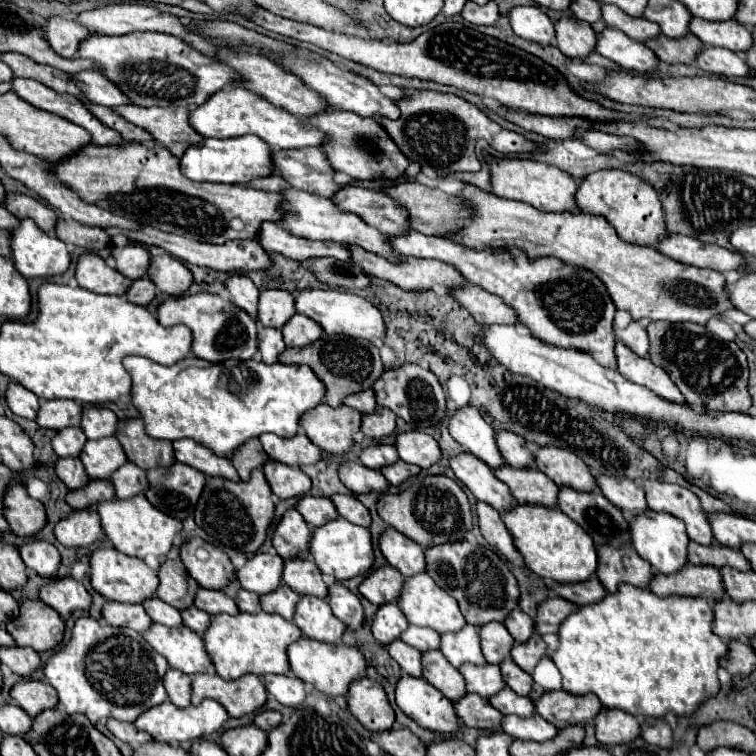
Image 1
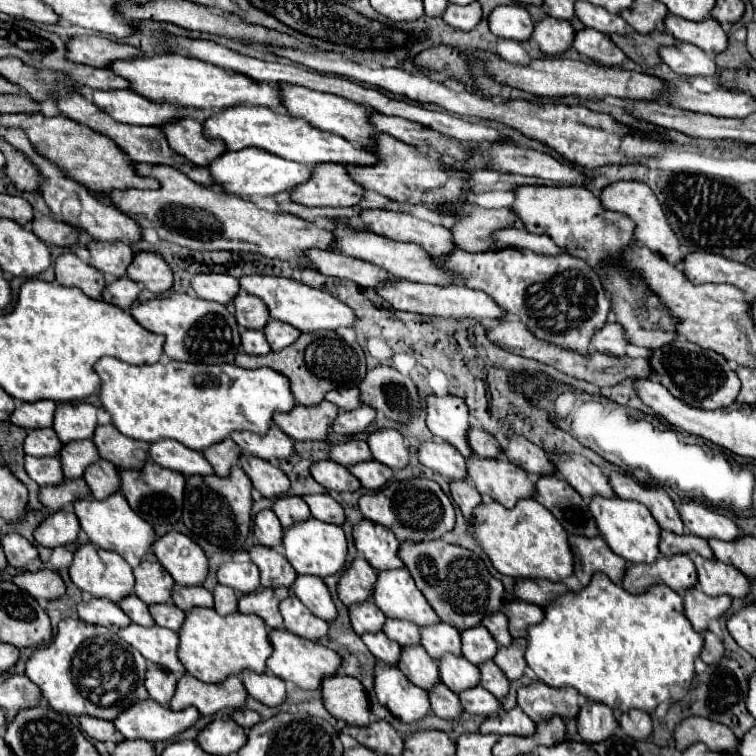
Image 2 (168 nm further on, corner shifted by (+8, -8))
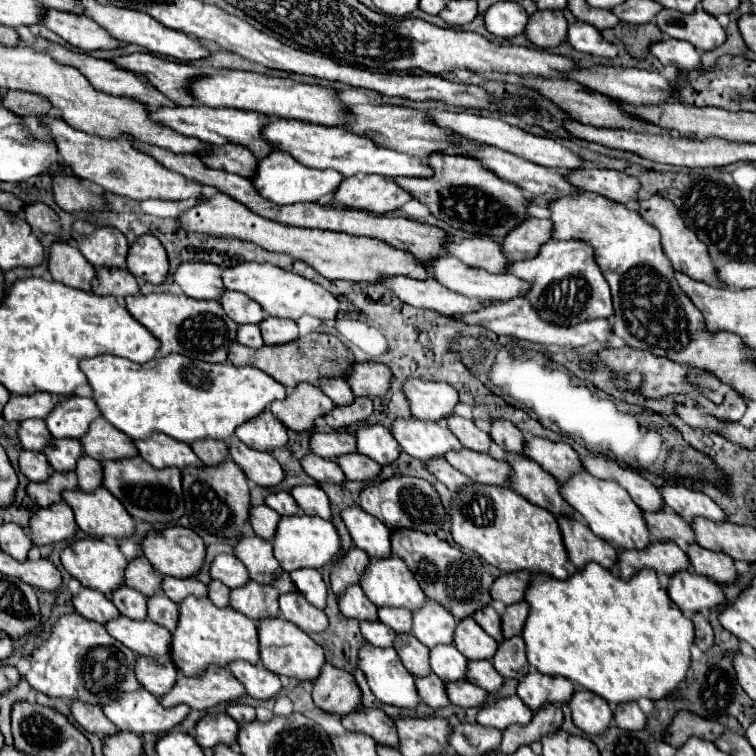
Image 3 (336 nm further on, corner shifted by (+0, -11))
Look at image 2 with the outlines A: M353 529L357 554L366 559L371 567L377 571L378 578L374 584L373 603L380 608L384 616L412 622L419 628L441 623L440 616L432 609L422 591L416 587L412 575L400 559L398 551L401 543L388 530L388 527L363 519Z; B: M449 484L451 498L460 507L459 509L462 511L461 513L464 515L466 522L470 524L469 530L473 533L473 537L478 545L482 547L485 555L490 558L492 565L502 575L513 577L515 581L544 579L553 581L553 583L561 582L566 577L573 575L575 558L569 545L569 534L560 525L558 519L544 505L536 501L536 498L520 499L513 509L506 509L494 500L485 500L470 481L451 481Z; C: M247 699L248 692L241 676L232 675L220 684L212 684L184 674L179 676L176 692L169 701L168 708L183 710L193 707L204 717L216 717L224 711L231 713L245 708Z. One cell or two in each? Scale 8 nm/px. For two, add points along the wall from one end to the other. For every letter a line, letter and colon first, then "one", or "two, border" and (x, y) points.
A: two, border (404, 568), (392, 568), (377, 572)
B: two, border (484, 501), (472, 513), (473, 521), (471, 524)
C: one

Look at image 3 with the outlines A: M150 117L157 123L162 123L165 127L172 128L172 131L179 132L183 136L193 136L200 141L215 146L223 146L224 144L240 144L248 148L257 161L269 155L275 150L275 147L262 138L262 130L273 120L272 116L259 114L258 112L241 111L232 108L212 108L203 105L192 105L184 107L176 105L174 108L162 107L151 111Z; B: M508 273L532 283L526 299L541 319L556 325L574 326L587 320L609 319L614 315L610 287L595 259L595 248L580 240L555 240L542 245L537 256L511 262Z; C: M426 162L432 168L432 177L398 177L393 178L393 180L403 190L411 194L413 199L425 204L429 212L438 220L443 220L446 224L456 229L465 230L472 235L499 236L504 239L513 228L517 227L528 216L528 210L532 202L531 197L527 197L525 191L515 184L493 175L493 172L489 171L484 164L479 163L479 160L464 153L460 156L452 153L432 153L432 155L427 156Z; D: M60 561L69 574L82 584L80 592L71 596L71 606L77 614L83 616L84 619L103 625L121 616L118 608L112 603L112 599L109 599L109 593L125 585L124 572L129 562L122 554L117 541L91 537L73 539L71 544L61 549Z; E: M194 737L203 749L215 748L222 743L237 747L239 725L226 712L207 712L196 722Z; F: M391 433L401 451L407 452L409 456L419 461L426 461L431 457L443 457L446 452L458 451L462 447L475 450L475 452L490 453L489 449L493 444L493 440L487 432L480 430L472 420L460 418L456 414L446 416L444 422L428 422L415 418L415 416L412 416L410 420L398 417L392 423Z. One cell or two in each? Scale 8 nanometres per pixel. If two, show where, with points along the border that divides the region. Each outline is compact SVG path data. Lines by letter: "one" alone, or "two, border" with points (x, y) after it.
A: one
B: one
C: one
D: two, border (82, 587), (92, 587), (108, 597)
E: one
F: two, border (444, 422), (452, 434), (462, 446)

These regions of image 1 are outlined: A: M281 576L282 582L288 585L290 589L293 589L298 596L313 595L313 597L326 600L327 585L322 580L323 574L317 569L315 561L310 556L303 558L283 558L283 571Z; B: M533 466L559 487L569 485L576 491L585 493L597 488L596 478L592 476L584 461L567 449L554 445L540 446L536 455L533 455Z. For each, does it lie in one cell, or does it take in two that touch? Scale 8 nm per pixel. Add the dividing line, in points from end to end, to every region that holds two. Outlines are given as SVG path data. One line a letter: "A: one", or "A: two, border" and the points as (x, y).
A: one
B: one

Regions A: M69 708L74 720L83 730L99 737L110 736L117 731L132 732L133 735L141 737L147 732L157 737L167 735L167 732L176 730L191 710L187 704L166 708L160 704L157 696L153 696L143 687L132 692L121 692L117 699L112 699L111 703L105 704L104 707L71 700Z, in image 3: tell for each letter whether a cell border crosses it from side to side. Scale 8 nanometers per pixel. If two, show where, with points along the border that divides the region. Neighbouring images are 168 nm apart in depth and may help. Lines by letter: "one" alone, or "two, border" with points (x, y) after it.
A: two, border (101, 707), (105, 717), (117, 730)

